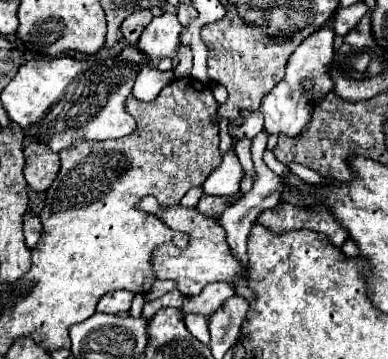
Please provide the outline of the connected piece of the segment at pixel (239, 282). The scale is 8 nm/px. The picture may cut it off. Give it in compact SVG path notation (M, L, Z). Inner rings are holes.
M151 195L149 197L143 197L135 207L139 211L145 211L145 213L151 213L151 215L159 217L173 231L181 231L181 233L187 233L189 235L189 245L185 249L179 249L179 247L169 242L160 245L154 250L153 255L151 255L151 267L153 267L153 273L155 273L157 279L175 281L177 283L177 289L185 297L199 295L201 289L207 283L227 281L227 283L233 283L235 285L235 293L237 295L243 295L247 301L253 301L255 299L253 293L251 293L251 289L245 283L247 279L241 277L243 265L231 255L231 251L227 247L225 231L223 231L223 227L221 227L219 221L213 221L211 217L199 215L193 207L187 209L187 207L181 207L181 205L175 205L175 207L159 205Z

